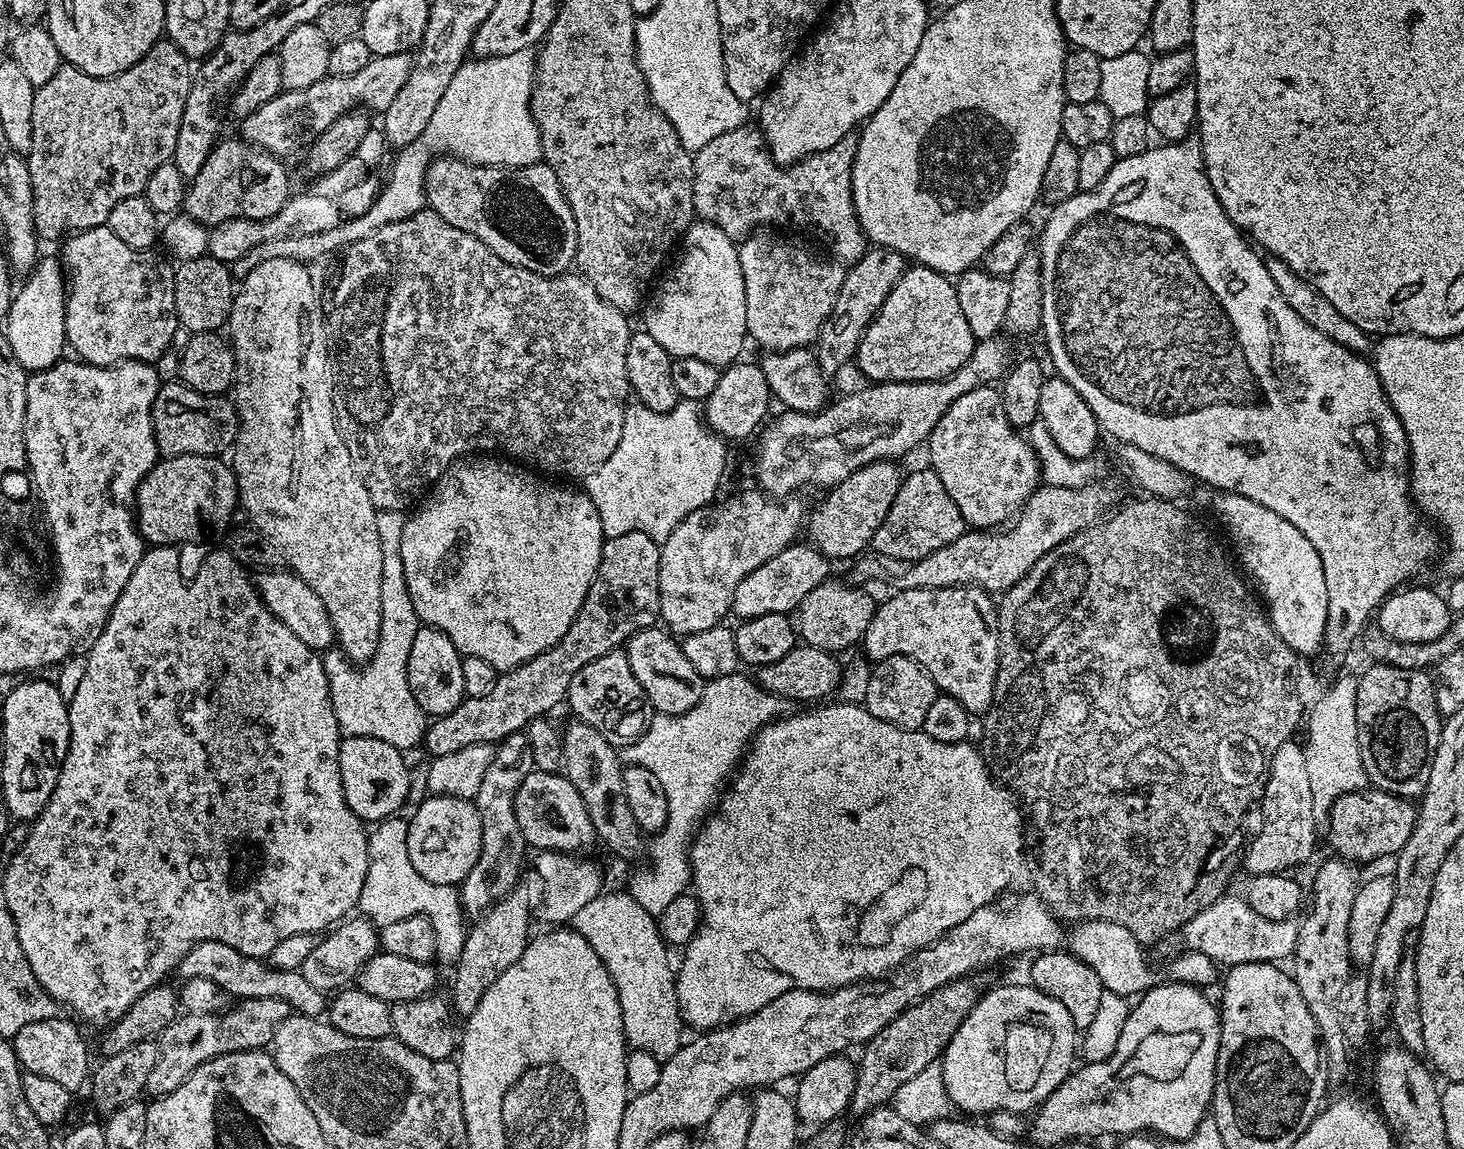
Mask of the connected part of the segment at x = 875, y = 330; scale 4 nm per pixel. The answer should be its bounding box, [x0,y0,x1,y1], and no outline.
[866,270,978,381]

